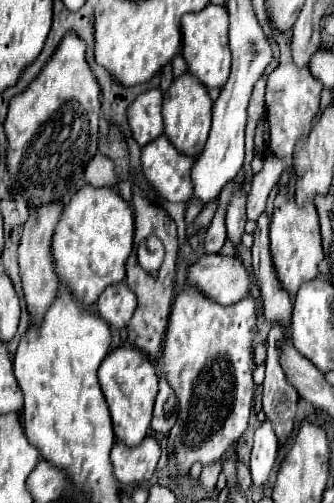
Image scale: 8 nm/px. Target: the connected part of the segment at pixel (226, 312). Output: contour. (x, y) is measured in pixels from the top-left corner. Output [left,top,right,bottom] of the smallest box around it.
[160,285,256,479]

